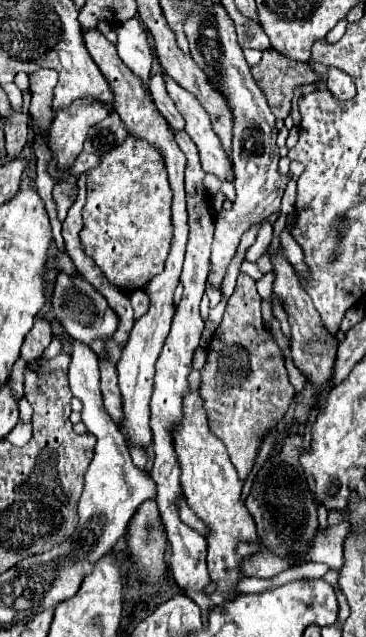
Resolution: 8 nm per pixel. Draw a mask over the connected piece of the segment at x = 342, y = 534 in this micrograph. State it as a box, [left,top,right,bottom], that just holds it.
[303,522,349,570]

